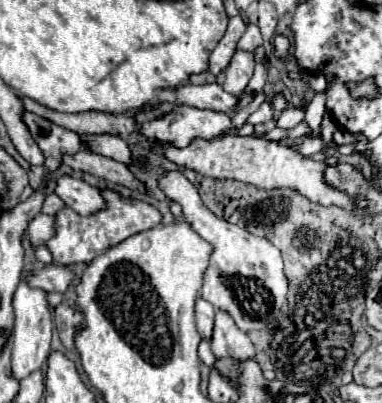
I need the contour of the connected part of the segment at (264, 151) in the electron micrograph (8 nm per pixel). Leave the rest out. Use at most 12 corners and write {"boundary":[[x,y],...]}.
{"boundary":[[259,136],[145,148],[219,180],[357,210],[325,162]]}

